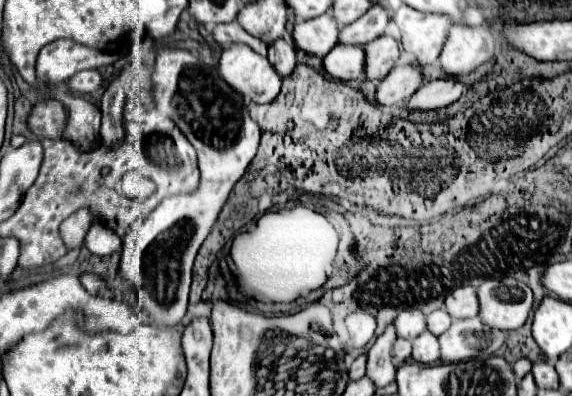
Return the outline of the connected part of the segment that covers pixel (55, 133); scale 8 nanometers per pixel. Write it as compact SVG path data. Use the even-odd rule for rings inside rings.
M40 101L32 107L26 123L30 131L38 137L48 137L48 139L58 139L62 137L62 131L66 127L66 109L60 101Z

